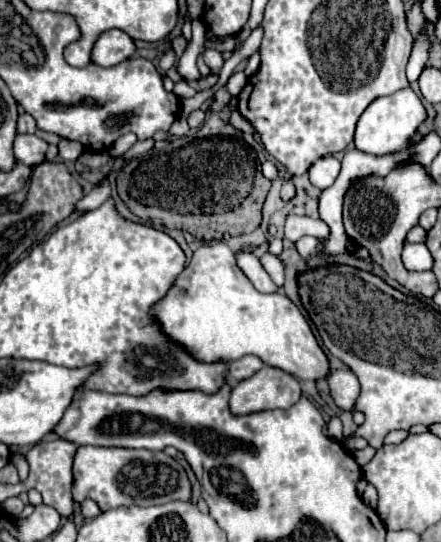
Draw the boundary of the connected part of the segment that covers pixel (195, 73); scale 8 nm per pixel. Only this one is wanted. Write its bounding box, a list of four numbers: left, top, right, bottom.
[176,19,206,81]

